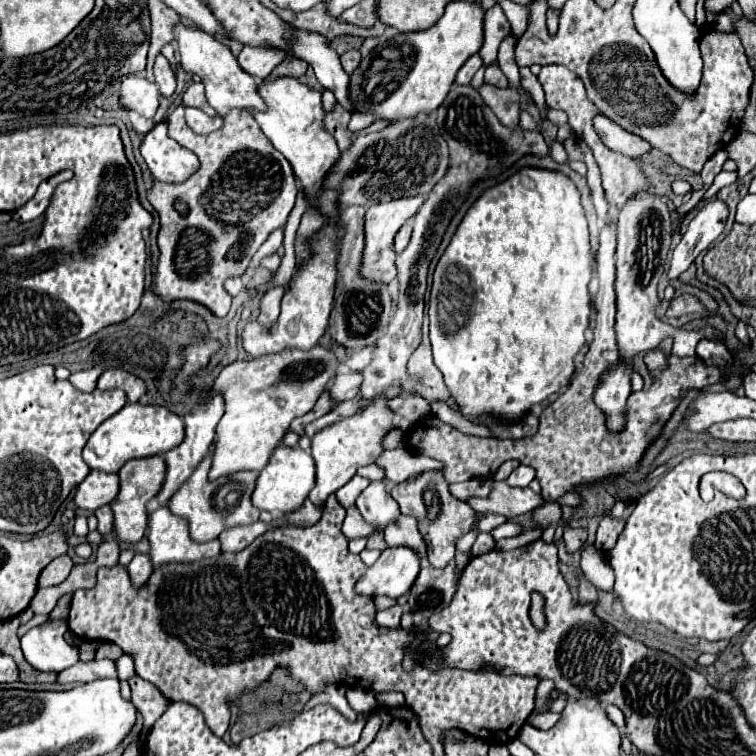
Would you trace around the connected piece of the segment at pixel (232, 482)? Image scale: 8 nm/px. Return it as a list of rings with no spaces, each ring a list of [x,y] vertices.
[[[214,443],[210,445],[208,457],[204,457],[198,465],[198,469],[186,479],[178,493],[168,501],[170,511],[174,515],[186,517],[190,521],[190,535],[194,541],[206,543],[216,539],[224,529],[234,527],[234,525],[246,525],[258,521],[260,511],[254,509],[250,501],[250,493],[254,491],[254,481],[258,479],[258,473],[232,473],[230,477],[220,477],[218,481],[208,479],[208,471],[212,465],[212,453],[214,453]]]

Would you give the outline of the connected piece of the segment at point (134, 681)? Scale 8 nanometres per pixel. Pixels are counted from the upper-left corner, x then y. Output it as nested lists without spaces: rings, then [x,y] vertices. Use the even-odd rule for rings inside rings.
[[[136,675],[130,677],[128,683],[130,683],[130,689],[132,689],[132,703],[144,715],[144,735],[142,735],[142,741],[144,741],[146,733],[150,731],[154,721],[168,709],[170,703],[148,681],[142,681]]]

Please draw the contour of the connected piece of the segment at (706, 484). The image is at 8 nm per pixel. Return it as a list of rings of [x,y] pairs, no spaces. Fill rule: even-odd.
[[[724,471],[706,473],[702,476],[699,484],[700,496],[706,503],[712,501],[718,491],[726,493],[734,499],[742,499],[744,497],[744,495],[740,495],[742,489],[744,489],[744,485],[738,483],[734,475]]]

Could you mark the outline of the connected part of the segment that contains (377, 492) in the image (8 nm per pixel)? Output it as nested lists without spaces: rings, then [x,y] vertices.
[[[370,481],[370,485],[356,499],[356,507],[362,513],[364,521],[378,525],[382,531],[388,523],[396,521],[400,515],[398,503],[386,491],[384,481]]]

